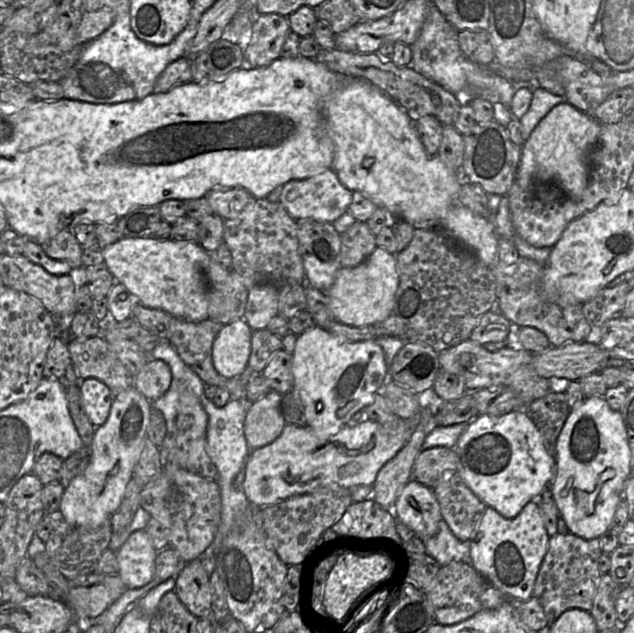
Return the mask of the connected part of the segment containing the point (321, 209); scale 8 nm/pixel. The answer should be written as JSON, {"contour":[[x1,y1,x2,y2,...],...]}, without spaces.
{"contour":[[329,168,312,177,293,179,285,183,278,202,296,220,310,218,319,222,333,223,350,206,352,191,347,189,339,181,335,171]]}

